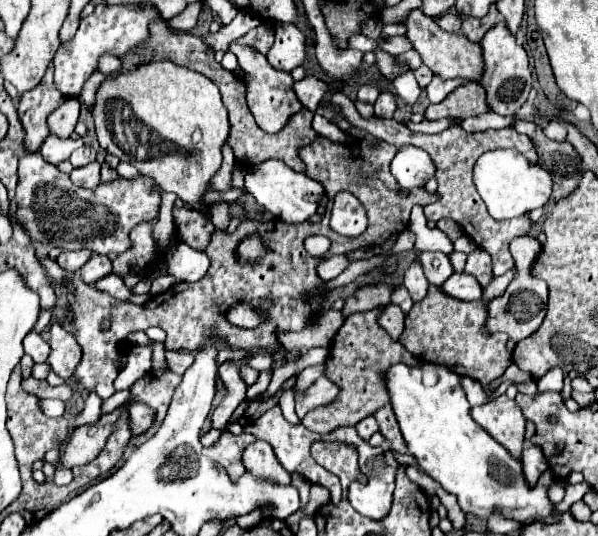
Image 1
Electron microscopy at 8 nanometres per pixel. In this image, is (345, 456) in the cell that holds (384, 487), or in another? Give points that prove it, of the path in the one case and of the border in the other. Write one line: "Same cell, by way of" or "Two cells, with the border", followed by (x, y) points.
Two cells, with the border (325, 438), (327, 442), (346, 442), (347, 444), (351, 444), (351, 446), (355, 446), (355, 448), (357, 448), (359, 455), (359, 464), (364, 478)

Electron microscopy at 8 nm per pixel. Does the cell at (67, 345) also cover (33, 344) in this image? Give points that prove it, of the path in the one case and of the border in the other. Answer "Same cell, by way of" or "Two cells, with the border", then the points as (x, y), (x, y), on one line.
Two cells, with the border (46, 337), (46, 340), (51, 347), (50, 356), (48, 357), (47, 362)

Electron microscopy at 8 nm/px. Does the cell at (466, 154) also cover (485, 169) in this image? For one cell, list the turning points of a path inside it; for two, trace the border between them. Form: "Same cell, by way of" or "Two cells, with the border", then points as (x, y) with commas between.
Two cells, with the border (488, 209), (474, 183), (474, 167), (478, 159), (484, 153), (495, 151), (496, 149), (515, 149), (522, 155)

